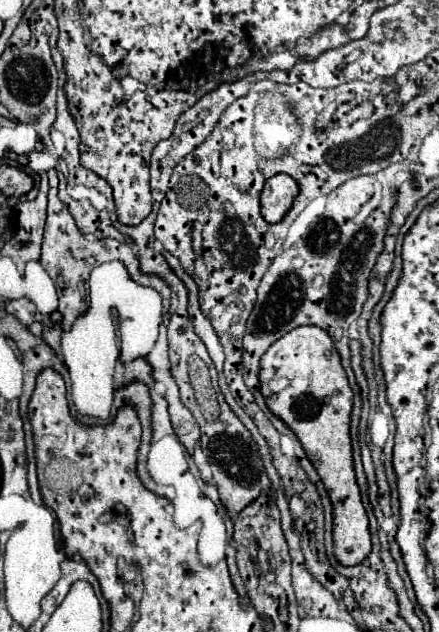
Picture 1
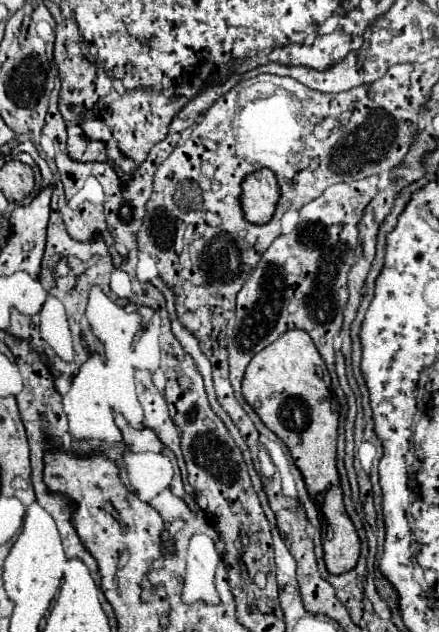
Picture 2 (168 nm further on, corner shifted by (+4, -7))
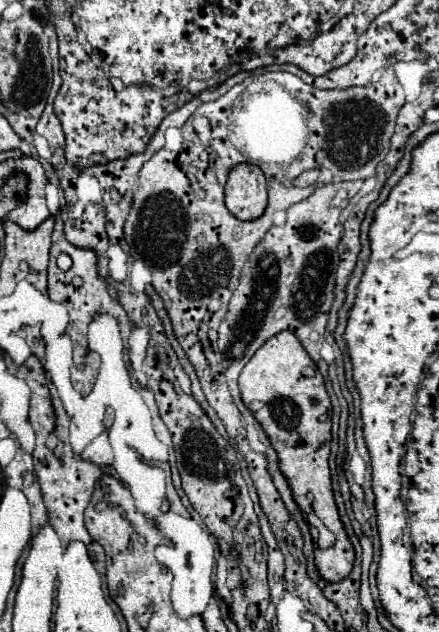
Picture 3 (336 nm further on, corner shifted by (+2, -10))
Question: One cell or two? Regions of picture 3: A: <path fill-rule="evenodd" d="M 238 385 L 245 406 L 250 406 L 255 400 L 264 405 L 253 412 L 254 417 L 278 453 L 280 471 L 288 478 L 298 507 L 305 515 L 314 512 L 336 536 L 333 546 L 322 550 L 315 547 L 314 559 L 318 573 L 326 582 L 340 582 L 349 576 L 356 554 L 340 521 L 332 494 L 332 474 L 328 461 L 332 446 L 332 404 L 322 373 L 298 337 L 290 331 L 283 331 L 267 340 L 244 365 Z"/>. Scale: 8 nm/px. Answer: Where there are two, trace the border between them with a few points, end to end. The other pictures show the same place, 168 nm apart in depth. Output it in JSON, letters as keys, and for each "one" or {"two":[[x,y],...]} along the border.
{"A":"one"}

